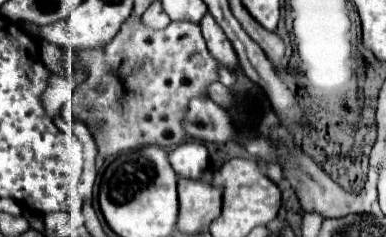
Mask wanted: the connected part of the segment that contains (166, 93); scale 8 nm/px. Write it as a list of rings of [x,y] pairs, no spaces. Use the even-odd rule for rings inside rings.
[[[130,17],[114,37],[114,43],[108,43],[102,51],[76,55],[88,71],[86,83],[76,91],[86,97],[72,97],[68,107],[78,121],[88,123],[98,119],[94,139],[104,157],[142,149],[144,145],[174,147],[190,139],[180,125],[188,101],[192,97],[204,97],[206,87],[218,79],[218,63],[206,49],[200,25],[192,21],[172,21],[162,31],[150,31],[142,27],[140,19]],[[98,85],[106,87],[106,91],[94,91]],[[90,107],[96,111],[90,113]]]

